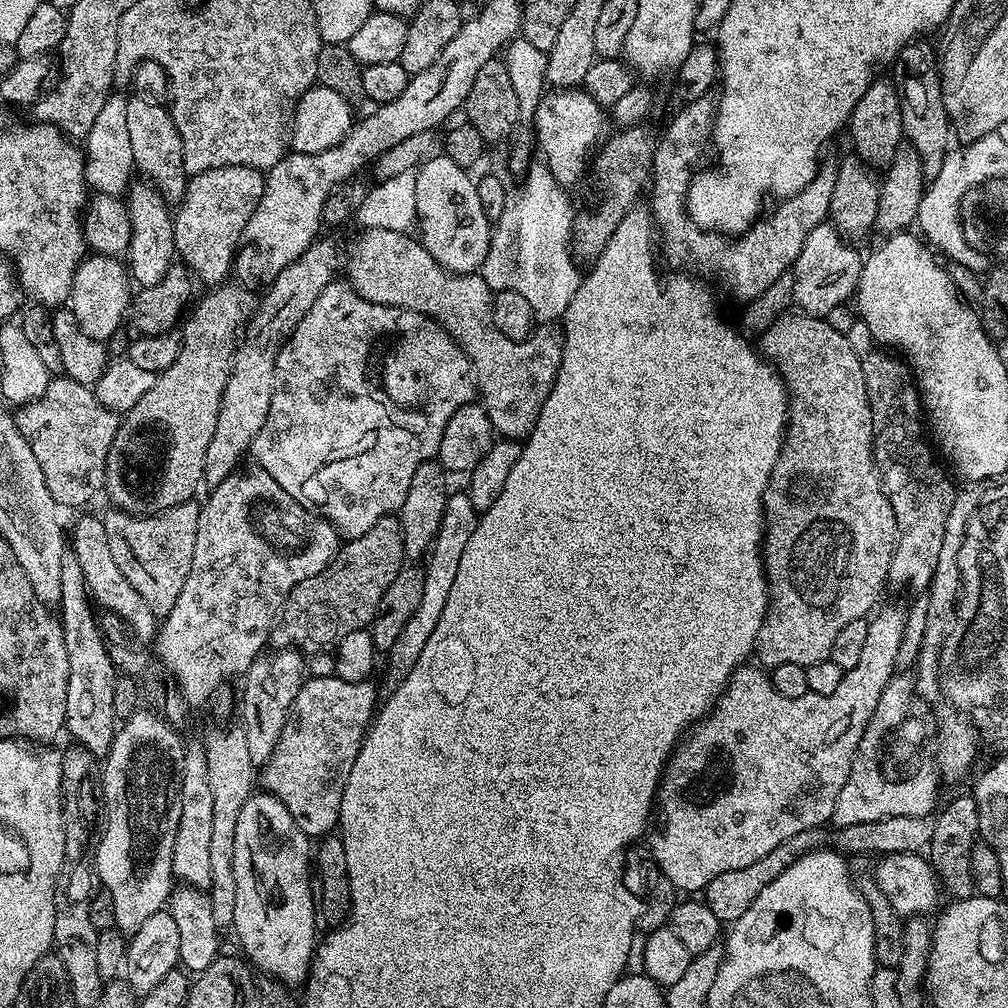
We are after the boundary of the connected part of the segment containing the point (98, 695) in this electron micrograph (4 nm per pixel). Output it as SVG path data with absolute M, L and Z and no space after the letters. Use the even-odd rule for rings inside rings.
M65 551L62 558L62 594L58 605L58 619L66 638L66 662L70 662L64 727L79 747L86 749L91 756L103 758L108 755L118 727L114 714L114 686L118 673L108 653L104 634L100 631L97 613L92 613L92 608L94 604L88 594L82 566L73 551Z

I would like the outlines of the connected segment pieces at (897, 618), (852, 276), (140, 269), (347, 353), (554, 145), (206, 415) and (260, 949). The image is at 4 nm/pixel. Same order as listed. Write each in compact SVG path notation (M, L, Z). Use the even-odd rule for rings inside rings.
M881 607L868 620L862 658L858 658L858 666L845 671L842 683L839 684L838 690L834 690L834 694L823 696L822 694L809 692L806 702L804 700L782 698L782 694L778 694L778 690L774 690L772 677L763 667L755 666L756 668L752 668L753 666L745 666L739 668L729 678L728 685L724 688L720 699L716 701L716 705L712 707L712 711L677 744L675 752L672 753L669 759L667 768L664 769L664 779L660 781L660 791L654 805L654 831L651 833L651 836L653 835L653 845L651 844L650 851L658 871L666 874L666 878L670 878L670 882L681 893L699 893L712 879L717 878L718 874L724 874L726 871L741 870L743 867L750 866L752 862L765 857L780 843L793 838L794 834L798 834L799 831L818 828L827 825L831 821L832 811L835 808L836 801L838 801L838 796L843 786L846 785L847 778L850 777L851 763L854 762L858 744L864 737L866 726L878 706L878 698L882 698L882 690L886 690L886 686L898 672L898 650L902 646L906 612L905 609L900 608L883 608Z
M825 222L814 226L810 234L806 234L806 242L802 245L802 254L798 254L796 263L792 265L791 275L796 275L792 280L792 300L799 311L808 316L819 316L821 318L831 317L831 312L839 304L844 304L856 295L856 288L860 285L860 269L862 267L861 253L856 253L849 241L843 240L832 227L831 223Z
M133 183L126 192L128 217L132 223L132 237L126 257L126 267L133 281L137 280L140 288L149 288L169 272L176 256L174 246L174 216L163 196L152 187L151 183ZM168 208L169 212L168 212Z
M333 282L324 287L322 294L318 294L314 306L306 310L302 322L298 322L292 335L287 337L284 345L280 347L280 353L276 359L276 377L274 394L270 402L270 414L266 414L266 422L262 422L262 430L258 430L254 438L250 456L256 459L253 461L262 470L266 470L266 474L270 474L270 478L274 478L274 482L278 482L278 486L282 486L282 490L286 490L286 494L290 494L290 498L294 498L309 512L317 513L325 520L329 520L341 537L353 540L366 534L366 530L370 530L370 526L374 526L374 522L378 522L382 516L399 513L402 502L406 502L406 490L410 490L410 478L414 478L414 470L418 470L418 466L429 463L439 453L446 422L450 422L452 415L461 406L473 403L477 396L476 374L472 371L470 358L456 345L454 338L450 338L450 334L441 324L417 312L375 304L358 295L351 284ZM331 464L336 472L345 468L349 478L356 480L356 484L336 484L340 480L339 474L324 472Z
M580 88L545 91L536 107L534 144L539 155L541 152L548 163L545 164L546 171L557 183L561 186L576 184L583 178L587 168L589 171L591 154L605 137L606 124L608 126L605 109Z
M225 282L213 287L209 296L204 296L201 300L199 297L195 301L182 324L184 336L180 340L180 353L178 358L174 358L174 366L159 373L154 386L150 386L149 392L139 400L138 406L130 409L121 419L120 429L116 431L106 460L104 479L106 496L116 503L113 505L119 511L132 512L136 516L153 516L185 504L202 488L206 446L210 446L210 438L214 438L214 426L218 426L218 410L222 406L222 394L226 390L228 375L236 357L238 341L241 339L242 329L258 307L257 297L252 297L244 289L247 287L243 283L235 283Z
M253 794L246 806L242 806L238 830L234 830L234 882L238 882L238 898L234 901L232 928L244 947L243 955L257 969L260 967L263 975L285 986L303 985L312 969L318 943L318 904L314 899L314 880L310 875L310 837L296 825L290 810L286 810L276 796Z

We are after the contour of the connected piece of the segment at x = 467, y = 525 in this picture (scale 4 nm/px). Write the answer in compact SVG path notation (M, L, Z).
M453 491L446 502L446 510L442 514L442 526L438 526L438 535L426 557L428 568L423 569L424 586L422 588L422 602L418 602L418 610L414 610L410 622L398 634L394 646L387 649L386 656L392 665L388 668L389 685L401 684L404 675L418 662L418 654L422 654L422 646L426 646L426 638L434 634L434 626L438 626L438 618L442 618L442 610L450 598L450 590L454 586L454 577L458 574L458 565L462 563L462 553L470 543L470 534L474 534L478 510L467 491Z

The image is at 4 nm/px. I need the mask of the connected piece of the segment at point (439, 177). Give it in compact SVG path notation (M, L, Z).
M443 154L433 155L419 165L416 172L416 218L419 239L424 249L447 272L472 274L484 264L493 229L478 199L476 180Z

